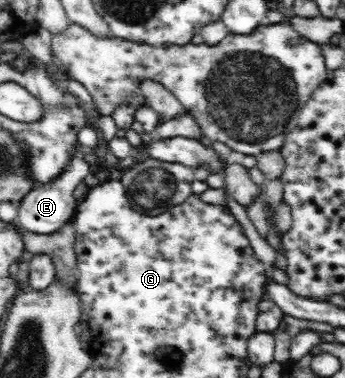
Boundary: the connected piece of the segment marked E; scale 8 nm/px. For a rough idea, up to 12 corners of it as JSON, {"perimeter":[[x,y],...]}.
{"perimeter":[[76,139],[64,171],[17,203],[16,225],[49,235],[72,223],[91,164]]}

